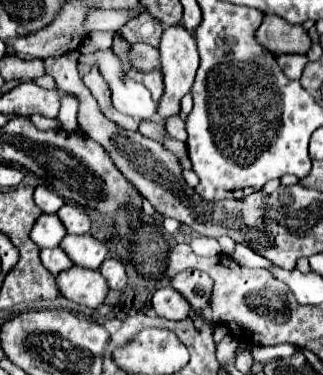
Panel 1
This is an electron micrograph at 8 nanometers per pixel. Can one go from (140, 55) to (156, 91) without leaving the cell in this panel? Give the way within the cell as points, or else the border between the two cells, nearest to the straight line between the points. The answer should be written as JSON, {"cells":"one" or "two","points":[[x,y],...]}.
{"cells":"two","points":[[132,67],[136,69],[141,69],[142,71],[151,71],[155,68],[160,69]]}

